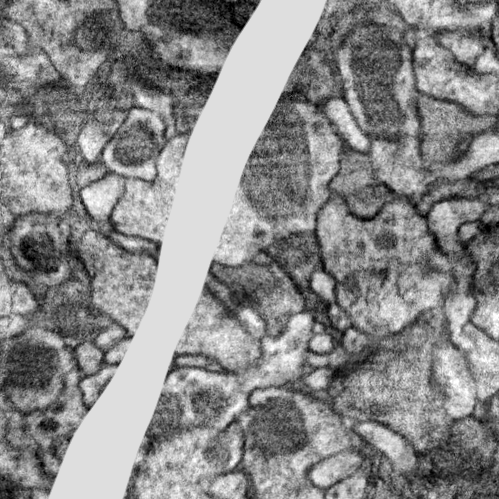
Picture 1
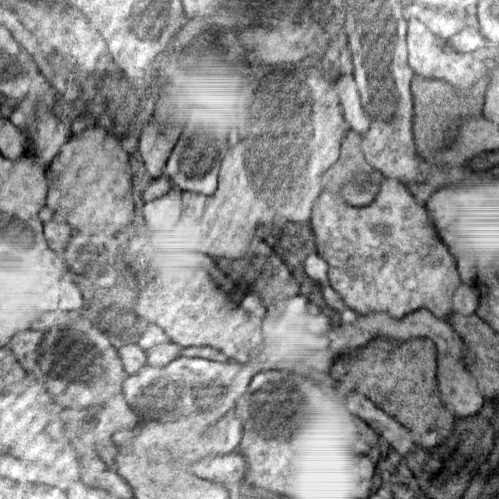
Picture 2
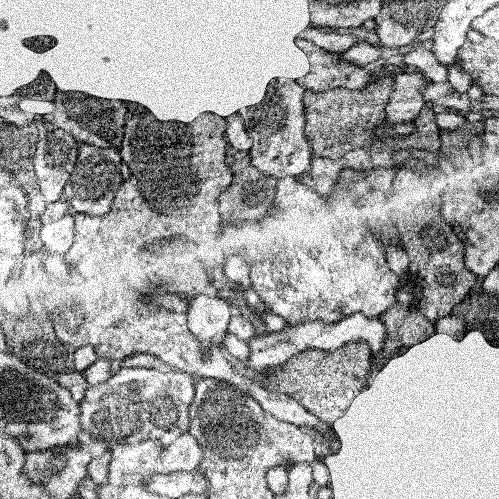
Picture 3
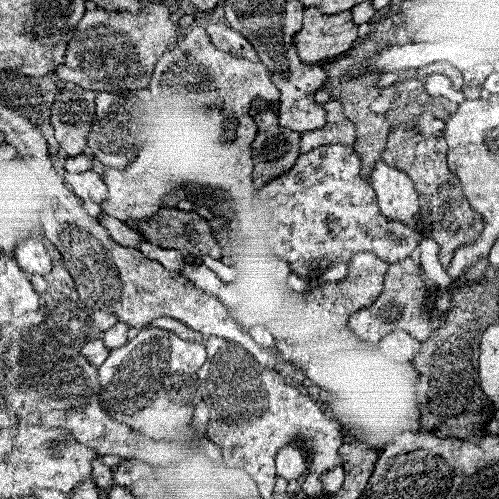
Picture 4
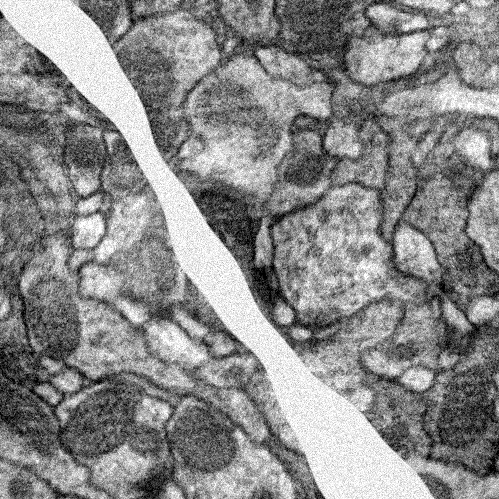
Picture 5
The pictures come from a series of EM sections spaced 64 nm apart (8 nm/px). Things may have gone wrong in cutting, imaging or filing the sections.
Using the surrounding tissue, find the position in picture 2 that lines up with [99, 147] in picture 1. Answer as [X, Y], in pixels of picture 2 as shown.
[162, 157]

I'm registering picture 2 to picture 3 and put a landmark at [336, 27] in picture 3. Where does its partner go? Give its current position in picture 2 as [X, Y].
[444, 11]

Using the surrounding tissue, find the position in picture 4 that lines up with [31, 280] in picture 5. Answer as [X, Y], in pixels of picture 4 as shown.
[54, 228]

